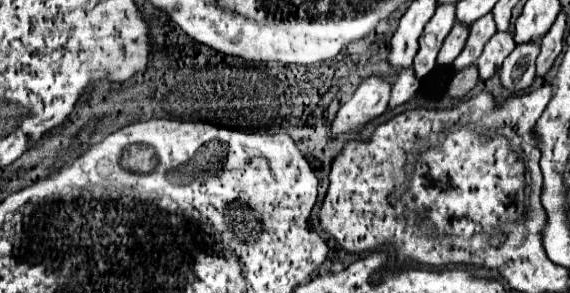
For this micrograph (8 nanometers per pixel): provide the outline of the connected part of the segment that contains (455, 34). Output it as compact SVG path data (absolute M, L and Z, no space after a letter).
M455 22L453 30L451 30L449 36L445 38L443 48L441 48L439 56L437 56L437 64L449 66L449 64L459 56L459 52L463 50L467 36L469 36L469 28L463 26L463 24L459 24L459 22Z

